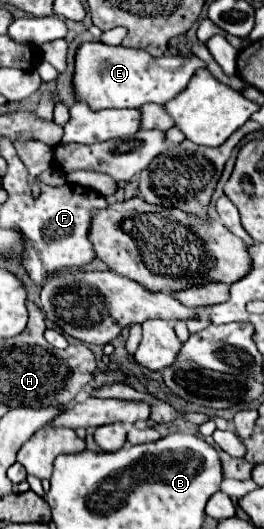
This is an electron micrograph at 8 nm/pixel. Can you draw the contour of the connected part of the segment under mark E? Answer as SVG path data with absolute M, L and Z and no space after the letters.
M85 42L77 50L75 58L75 98L87 102L93 110L141 108L149 102L165 104L187 86L193 72L199 68L205 68L205 62L197 56L177 54L153 58L143 50L107 46L101 42Z

